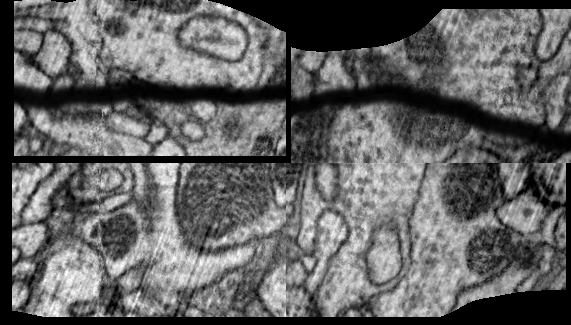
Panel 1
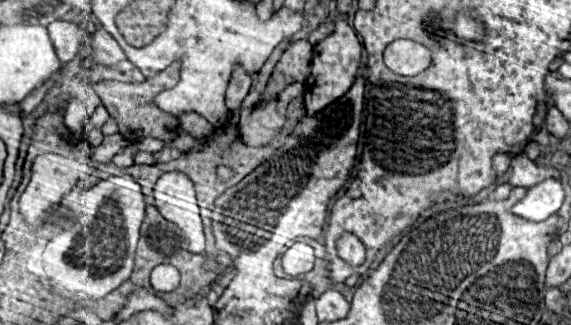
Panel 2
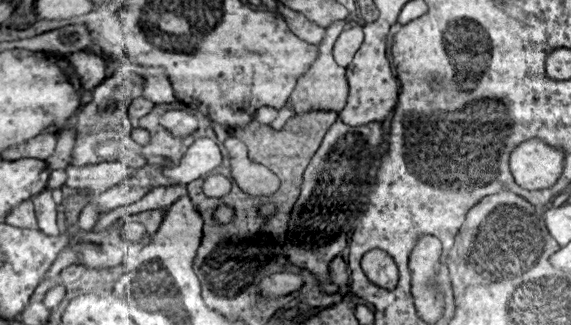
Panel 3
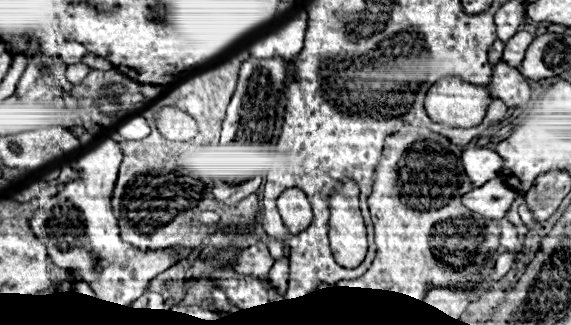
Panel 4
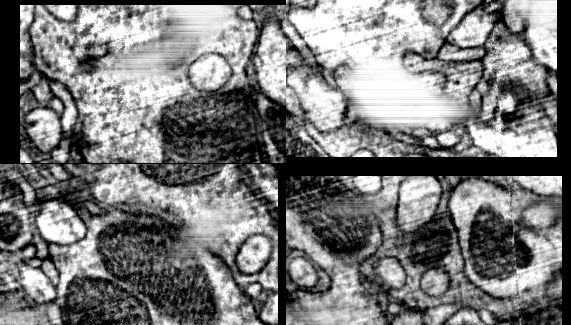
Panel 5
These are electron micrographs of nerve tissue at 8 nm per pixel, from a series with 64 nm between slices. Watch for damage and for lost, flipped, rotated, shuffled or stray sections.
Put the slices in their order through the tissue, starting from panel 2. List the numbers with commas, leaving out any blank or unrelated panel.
2, 5, 3, 4, 1

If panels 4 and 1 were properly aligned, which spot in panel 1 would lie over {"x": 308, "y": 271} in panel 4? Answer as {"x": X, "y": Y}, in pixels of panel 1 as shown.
{"x": 342, "y": 286}

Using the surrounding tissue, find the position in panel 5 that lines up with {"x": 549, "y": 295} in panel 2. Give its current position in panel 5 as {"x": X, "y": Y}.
{"x": 57, "y": 317}

